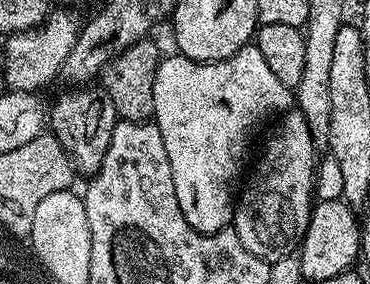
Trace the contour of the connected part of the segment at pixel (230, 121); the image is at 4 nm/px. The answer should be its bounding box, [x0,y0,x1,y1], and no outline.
[154,42,282,232]

